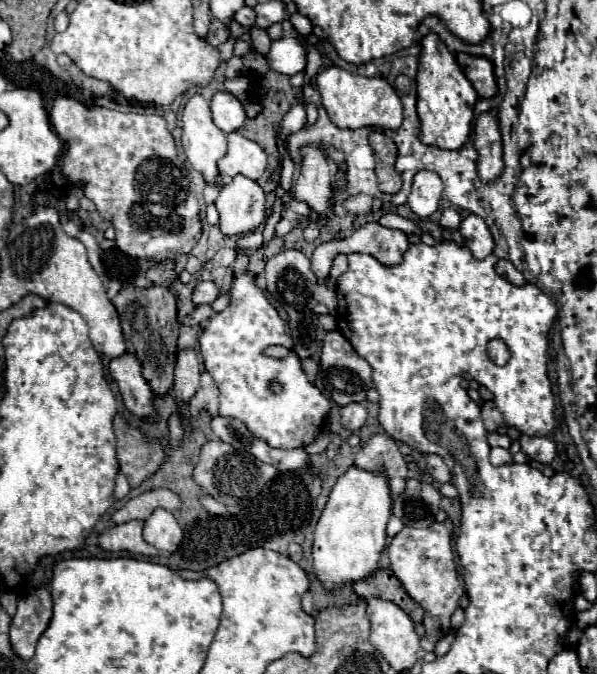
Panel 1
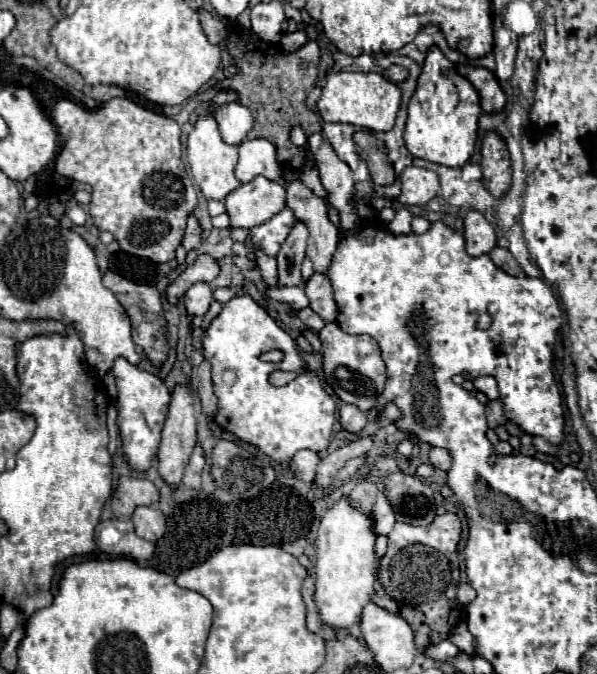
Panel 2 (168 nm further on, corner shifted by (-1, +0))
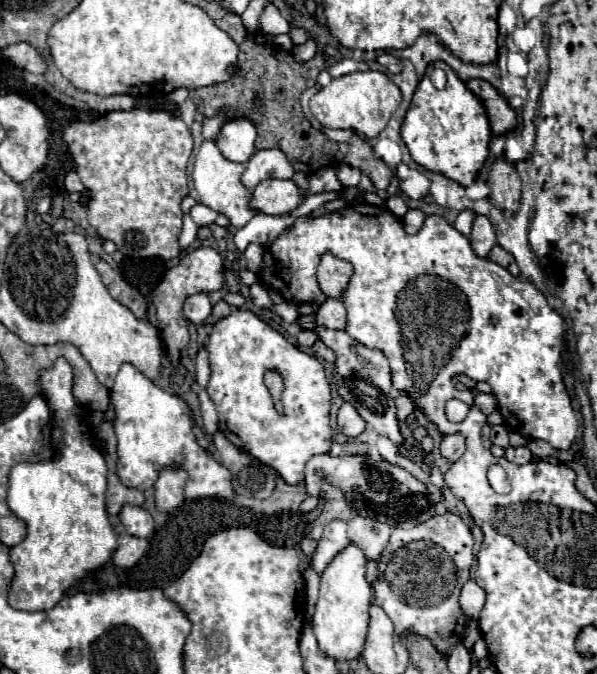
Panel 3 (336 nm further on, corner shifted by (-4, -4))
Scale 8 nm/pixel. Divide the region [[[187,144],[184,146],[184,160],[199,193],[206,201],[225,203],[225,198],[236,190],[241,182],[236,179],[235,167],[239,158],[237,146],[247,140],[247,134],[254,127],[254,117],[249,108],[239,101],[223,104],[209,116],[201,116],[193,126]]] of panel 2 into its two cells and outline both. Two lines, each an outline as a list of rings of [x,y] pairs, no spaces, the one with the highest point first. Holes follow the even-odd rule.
[[[239,101],[219,106],[211,116],[216,119],[222,140],[234,147],[246,141],[247,134],[254,127],[250,109],[239,104]]]
[[[201,116],[193,126],[187,144],[184,146],[184,160],[199,193],[204,195],[206,201],[216,200],[225,203],[225,198],[236,190],[241,182],[236,179],[235,167],[239,158],[237,147],[226,144],[219,134],[216,119]]]

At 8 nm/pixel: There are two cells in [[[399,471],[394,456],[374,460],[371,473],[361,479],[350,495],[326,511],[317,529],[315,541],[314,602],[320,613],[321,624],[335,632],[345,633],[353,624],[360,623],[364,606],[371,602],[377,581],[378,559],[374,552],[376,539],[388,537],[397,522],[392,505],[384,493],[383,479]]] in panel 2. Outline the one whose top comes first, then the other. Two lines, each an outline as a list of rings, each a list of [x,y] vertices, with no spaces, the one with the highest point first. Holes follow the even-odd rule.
[[[394,456],[377,457],[371,473],[356,483],[350,495],[347,496],[353,508],[372,517],[374,520],[372,532],[375,532],[377,537],[388,537],[397,522],[383,487],[383,479],[397,471],[399,468]]]
[[[347,498],[326,511],[317,529],[315,541],[314,602],[320,613],[321,624],[335,632],[345,633],[353,624],[360,623],[364,606],[371,602],[377,581],[378,559],[374,552],[377,539],[372,532],[372,517],[350,505]]]

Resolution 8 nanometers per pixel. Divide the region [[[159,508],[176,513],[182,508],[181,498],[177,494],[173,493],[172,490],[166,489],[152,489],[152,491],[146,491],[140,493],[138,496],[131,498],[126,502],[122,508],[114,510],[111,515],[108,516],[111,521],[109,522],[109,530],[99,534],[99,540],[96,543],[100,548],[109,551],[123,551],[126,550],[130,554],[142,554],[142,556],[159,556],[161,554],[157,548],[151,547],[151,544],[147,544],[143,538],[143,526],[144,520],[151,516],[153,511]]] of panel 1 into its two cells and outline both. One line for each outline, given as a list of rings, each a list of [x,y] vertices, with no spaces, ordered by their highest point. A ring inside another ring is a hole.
[[[152,489],[152,491],[142,492],[142,494],[128,500],[122,508],[114,510],[108,516],[111,519],[109,524],[121,525],[132,522],[132,520],[144,521],[159,508],[164,508],[175,514],[182,508],[181,498],[172,490],[166,489]]]
[[[132,520],[121,525],[109,525],[109,530],[99,534],[96,543],[100,548],[109,551],[126,550],[130,554],[142,554],[142,556],[159,556],[157,548],[151,547],[143,538],[144,521]]]

